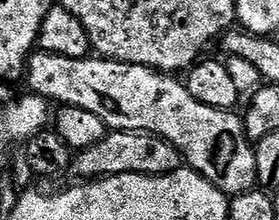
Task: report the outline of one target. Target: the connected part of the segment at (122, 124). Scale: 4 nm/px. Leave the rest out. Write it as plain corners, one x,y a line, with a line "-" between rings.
45,51
33,54
29,58
26,64
27,71
27,90
31,94
40,95
56,105
77,107
95,113
98,117
102,117
105,128
109,132
138,131
142,135
157,135
170,141
170,145
174,145
181,160
191,170
197,171
206,181
216,186
223,195
229,197
241,195
257,186
256,149
253,140
249,139
244,131
243,118
235,110
223,111
222,109
210,109
210,105
202,105
202,101
190,97
187,86
181,80
180,83
176,80
179,78
156,71
152,67
120,63
116,59
103,57
75,59
51,55

